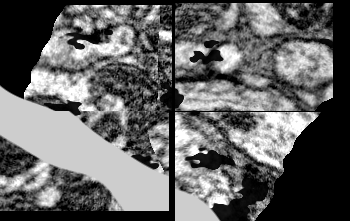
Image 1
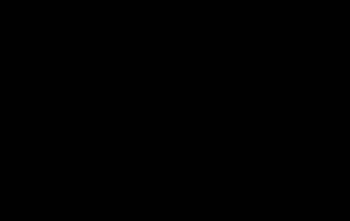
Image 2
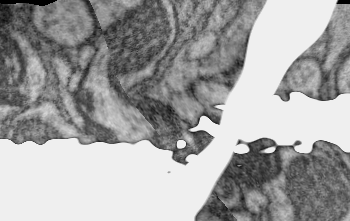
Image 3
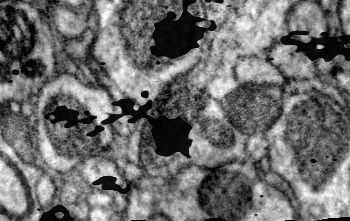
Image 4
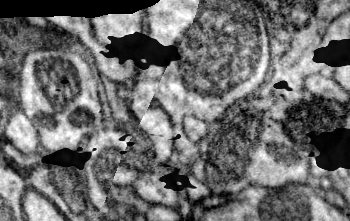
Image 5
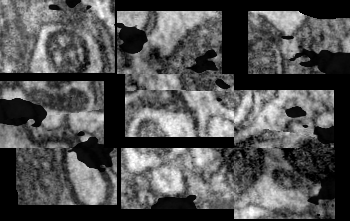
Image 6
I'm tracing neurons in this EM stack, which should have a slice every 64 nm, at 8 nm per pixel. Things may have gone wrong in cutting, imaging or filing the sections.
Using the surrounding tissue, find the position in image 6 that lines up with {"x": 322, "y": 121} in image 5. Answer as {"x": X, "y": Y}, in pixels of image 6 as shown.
{"x": 324, "y": 150}

